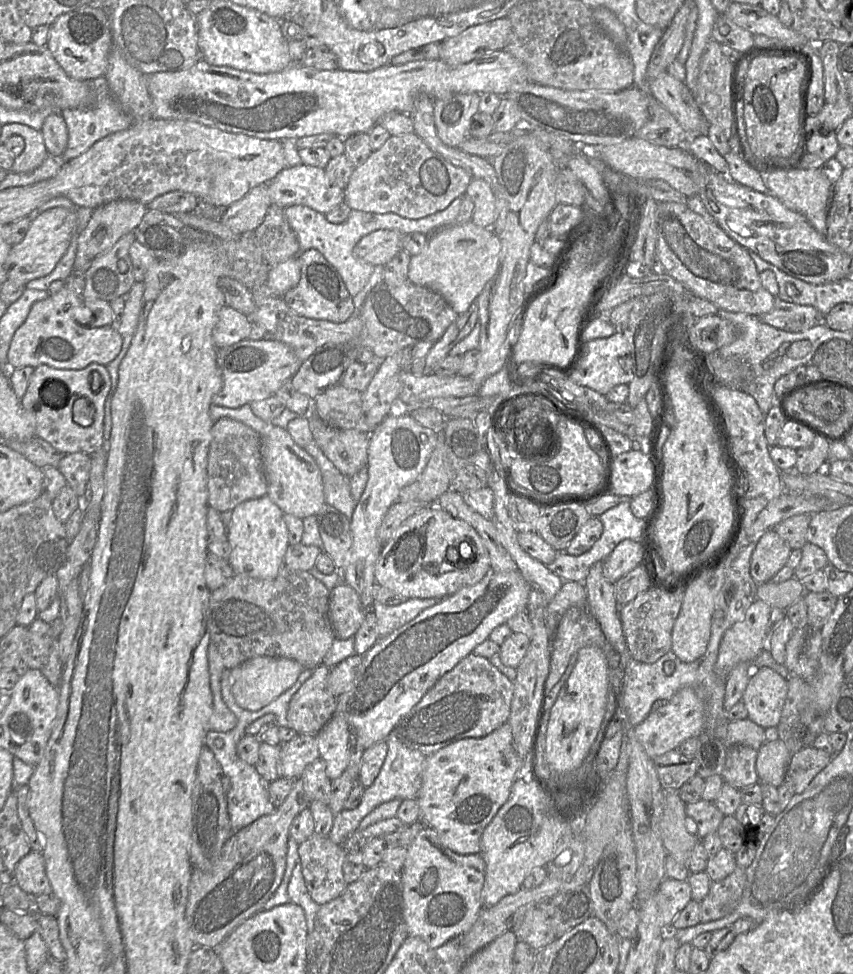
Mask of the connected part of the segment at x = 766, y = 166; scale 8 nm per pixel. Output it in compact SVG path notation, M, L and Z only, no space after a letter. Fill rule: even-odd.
M738 145L741 157L761 174L762 180L771 193L787 208L802 214L821 235L827 233L827 216L833 194L833 186L822 168L799 168L791 164L780 164L771 160L746 156Z

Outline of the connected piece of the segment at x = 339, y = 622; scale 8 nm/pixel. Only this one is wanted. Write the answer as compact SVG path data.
M342 583L330 592L329 617L336 639L355 637L366 615L357 593Z

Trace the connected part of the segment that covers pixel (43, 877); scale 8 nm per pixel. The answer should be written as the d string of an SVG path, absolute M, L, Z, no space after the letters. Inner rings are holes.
M31 850L16 865L13 881L31 897L52 893L42 852Z

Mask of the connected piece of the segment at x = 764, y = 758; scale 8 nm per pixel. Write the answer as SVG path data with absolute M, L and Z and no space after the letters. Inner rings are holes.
M780 739L764 743L758 750L756 771L760 783L779 787L785 782L785 775L791 754Z

